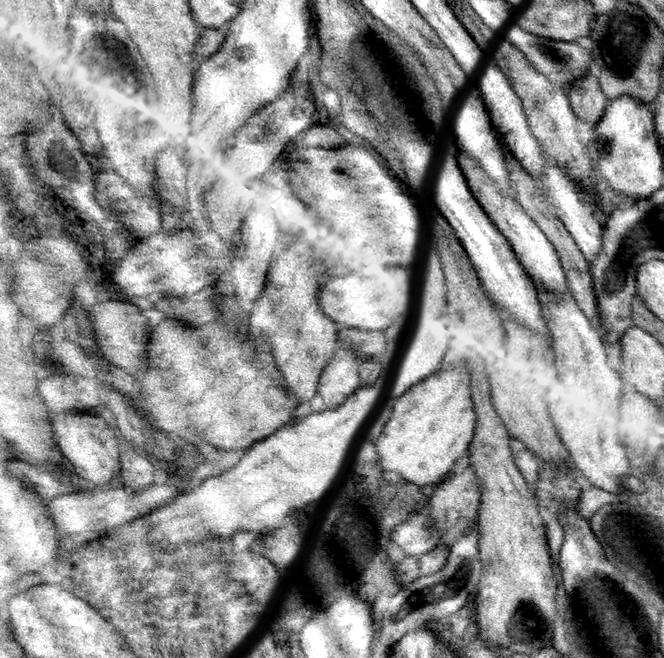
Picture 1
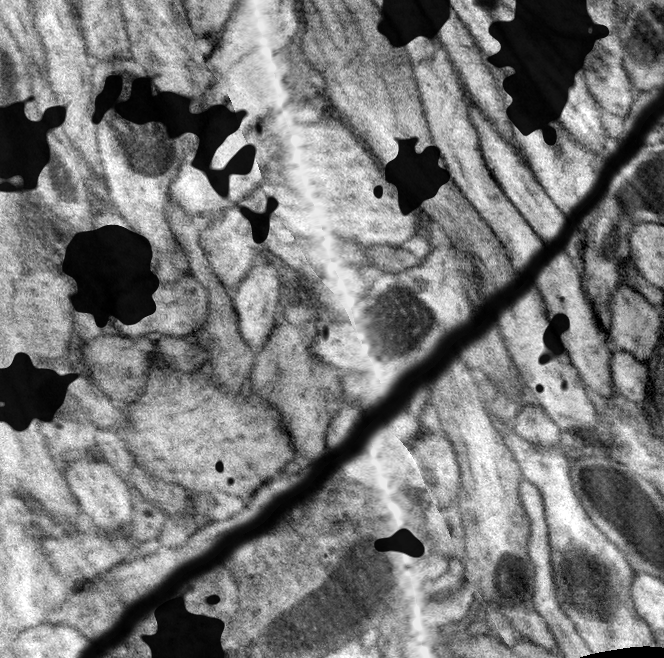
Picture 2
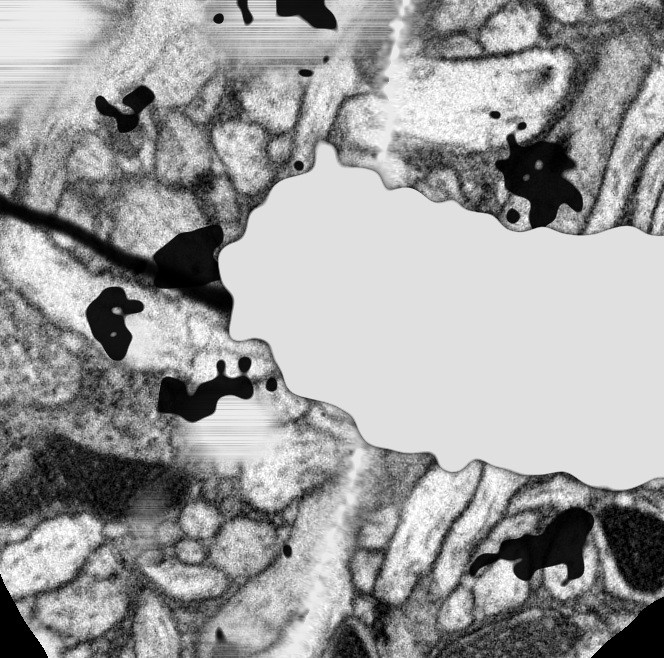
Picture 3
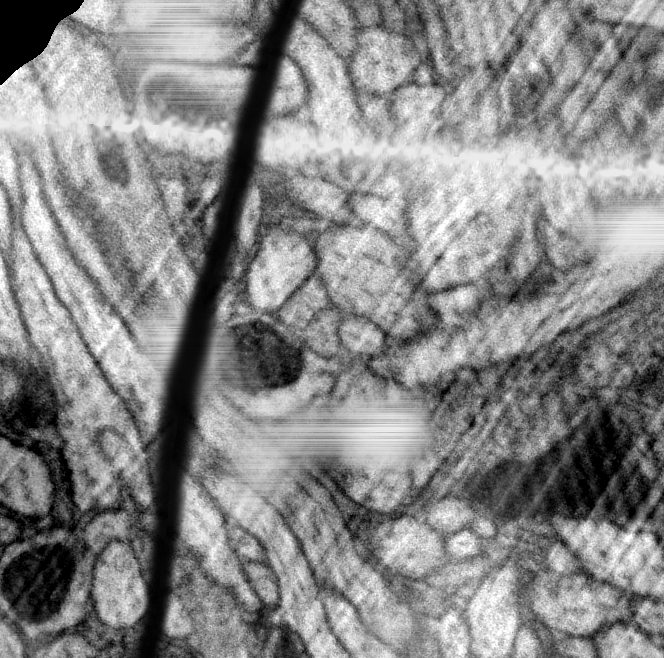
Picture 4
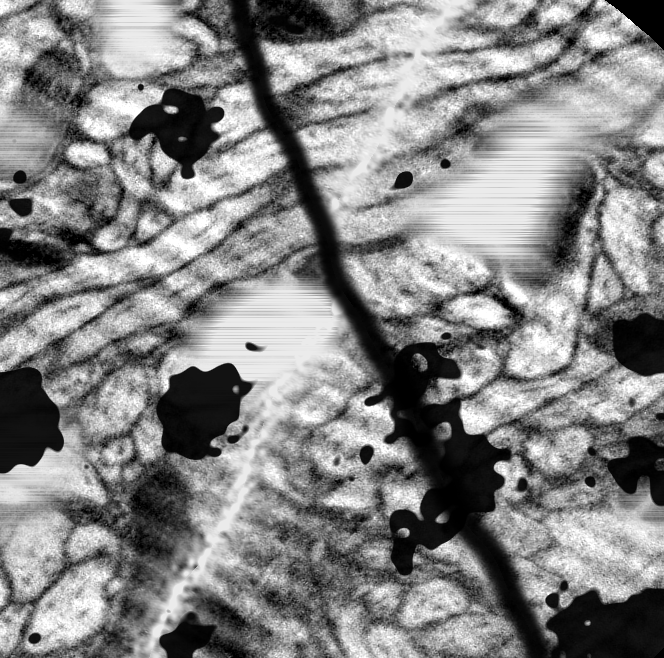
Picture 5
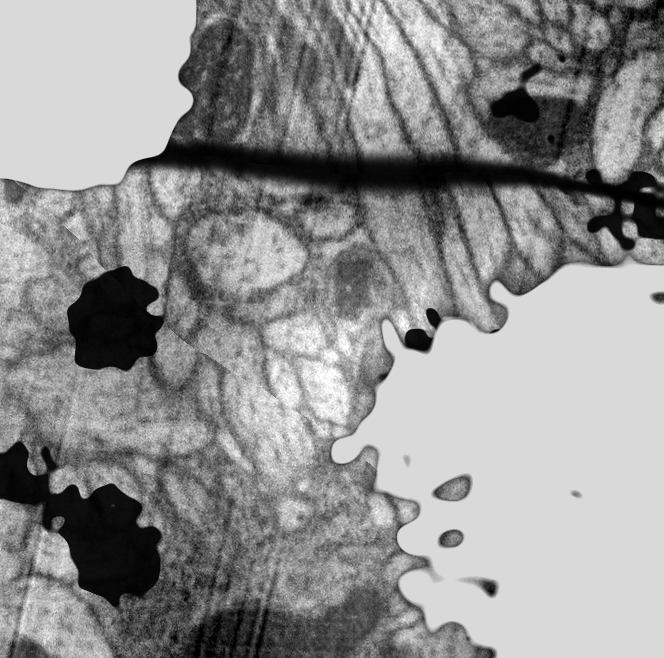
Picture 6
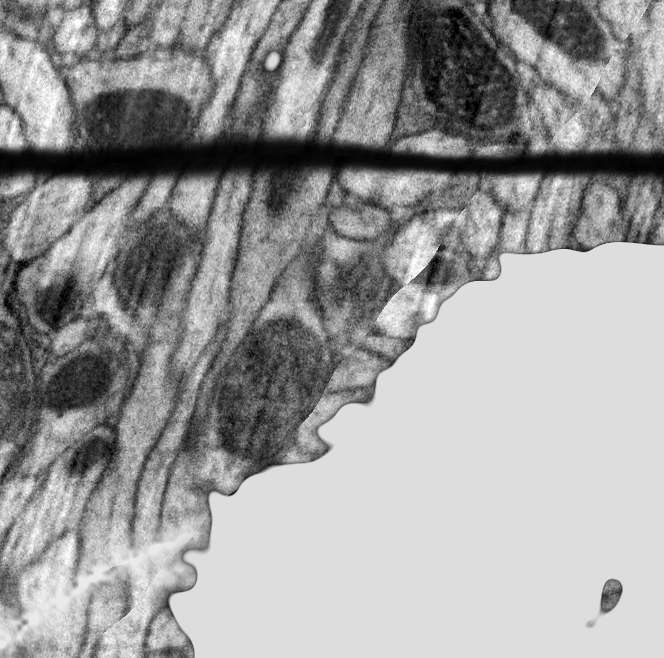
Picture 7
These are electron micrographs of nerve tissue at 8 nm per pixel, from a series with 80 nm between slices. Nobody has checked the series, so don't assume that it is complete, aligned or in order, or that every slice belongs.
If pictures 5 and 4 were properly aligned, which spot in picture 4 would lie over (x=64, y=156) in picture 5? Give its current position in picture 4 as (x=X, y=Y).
(x=177, y=633)

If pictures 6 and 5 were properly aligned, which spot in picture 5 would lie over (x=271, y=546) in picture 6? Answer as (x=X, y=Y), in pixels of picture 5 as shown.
(x=256, y=542)

